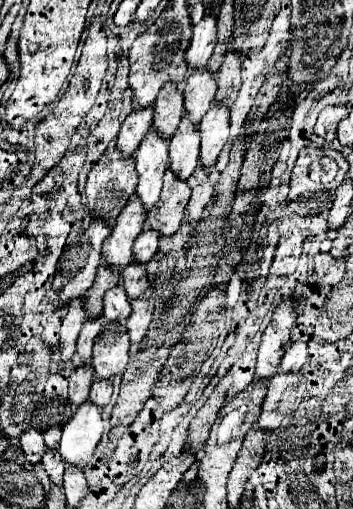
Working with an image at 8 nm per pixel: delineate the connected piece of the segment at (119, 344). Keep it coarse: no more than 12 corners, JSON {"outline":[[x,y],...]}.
{"outline":[[101,331],[93,345],[97,379],[121,375],[129,361],[125,331]]}

